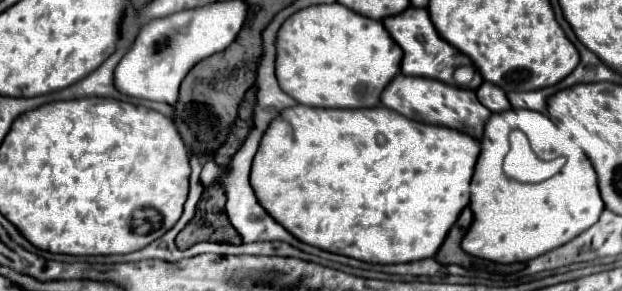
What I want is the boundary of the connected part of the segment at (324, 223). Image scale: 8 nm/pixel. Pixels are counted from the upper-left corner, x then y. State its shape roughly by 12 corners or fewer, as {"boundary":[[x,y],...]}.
{"boundary":[[297,104],[253,160],[295,238],[433,258],[481,144],[385,106]]}

